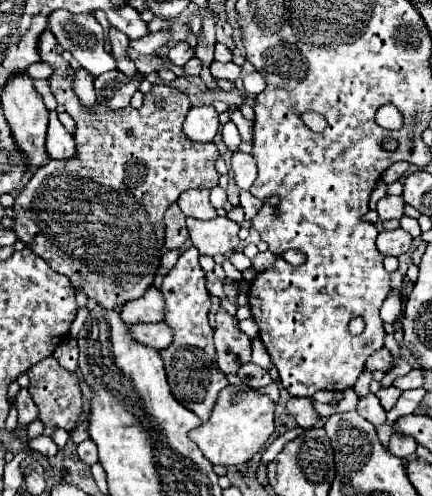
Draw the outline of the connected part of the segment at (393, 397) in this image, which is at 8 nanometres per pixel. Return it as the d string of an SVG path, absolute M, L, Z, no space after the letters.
M383 387L383 389L379 389L375 395L377 395L377 399L381 401L383 409L389 411L389 409L397 403L397 399L399 399L399 395L401 395L401 389L397 389L397 387Z

